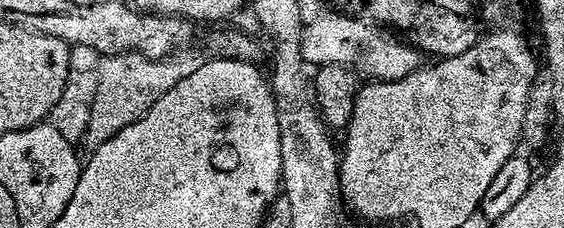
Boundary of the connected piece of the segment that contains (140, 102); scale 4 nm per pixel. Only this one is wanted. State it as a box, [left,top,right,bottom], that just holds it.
[82,53,201,147]

